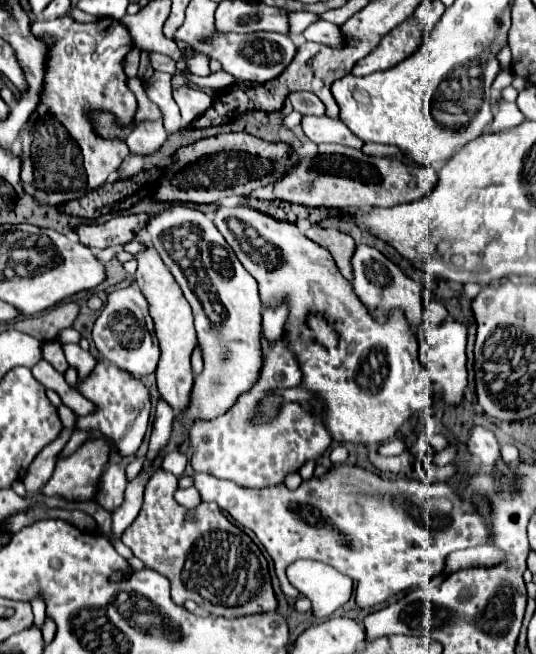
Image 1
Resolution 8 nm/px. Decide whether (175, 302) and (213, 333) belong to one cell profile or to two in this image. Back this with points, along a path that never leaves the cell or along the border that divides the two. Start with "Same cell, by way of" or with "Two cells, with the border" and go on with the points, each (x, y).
Two cells, with the border (157, 251), (164, 264), (168, 267), (168, 270), (172, 273), (172, 276), (176, 279), (176, 282), (180, 285), (188, 304), (191, 306), (197, 343)

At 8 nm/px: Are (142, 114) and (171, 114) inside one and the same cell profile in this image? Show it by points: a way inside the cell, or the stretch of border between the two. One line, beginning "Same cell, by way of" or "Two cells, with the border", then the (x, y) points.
Two cells, with the border (142, 81), (146, 96), (158, 106), (160, 112), (162, 112), (162, 119)

